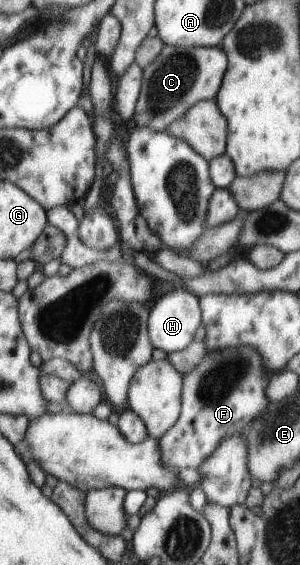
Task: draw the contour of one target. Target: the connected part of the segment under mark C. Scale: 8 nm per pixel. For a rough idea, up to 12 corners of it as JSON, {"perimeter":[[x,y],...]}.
{"perimeter":[[173,47],[142,70],[132,125],[164,132],[214,100],[221,47]]}

